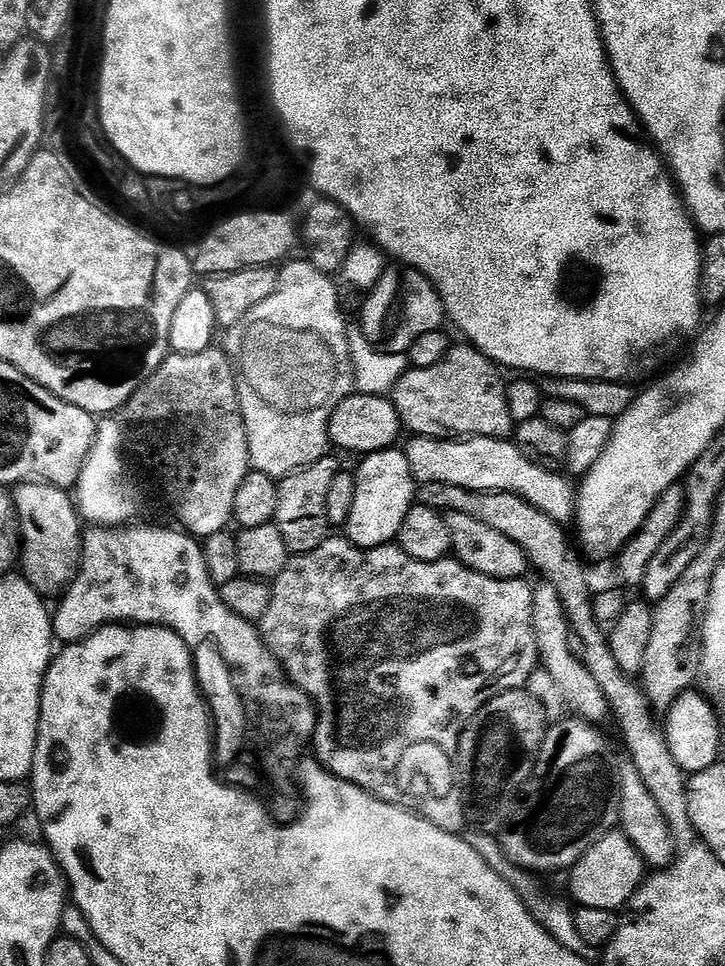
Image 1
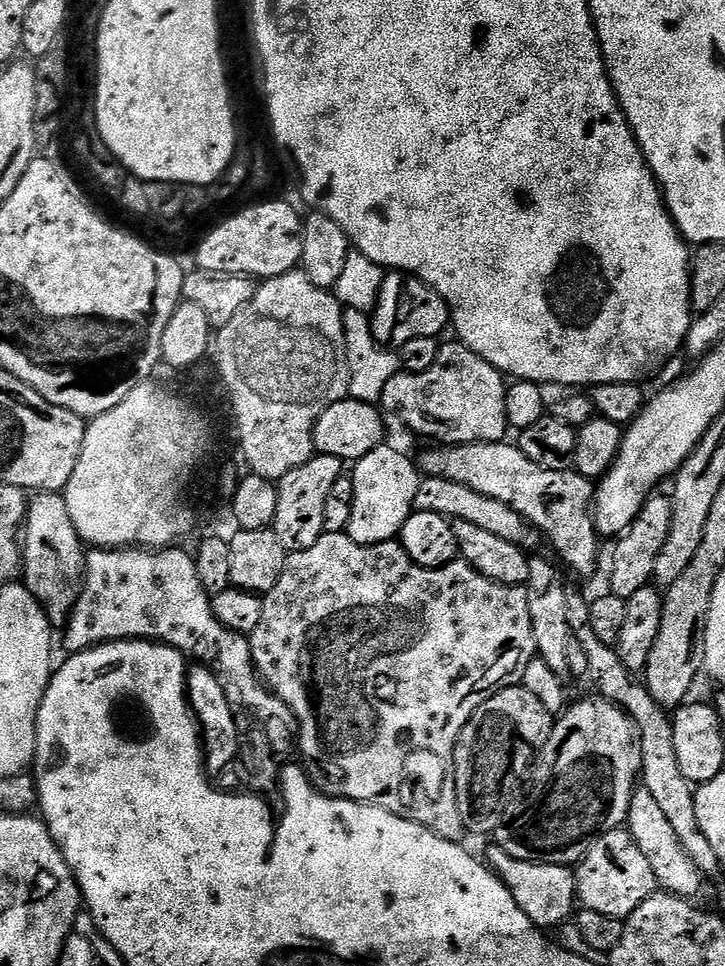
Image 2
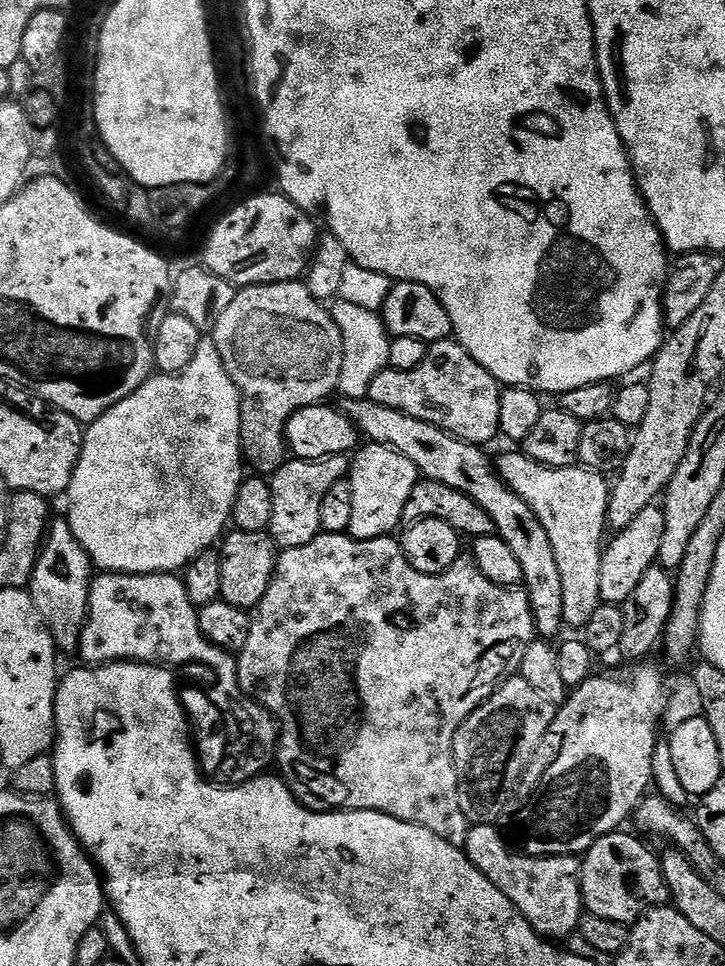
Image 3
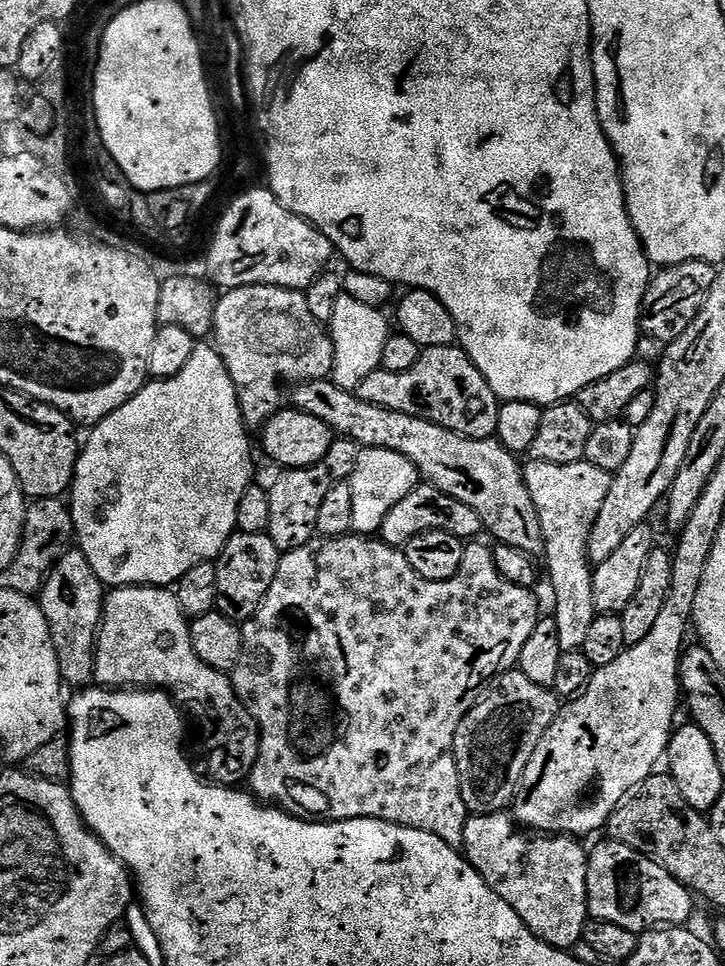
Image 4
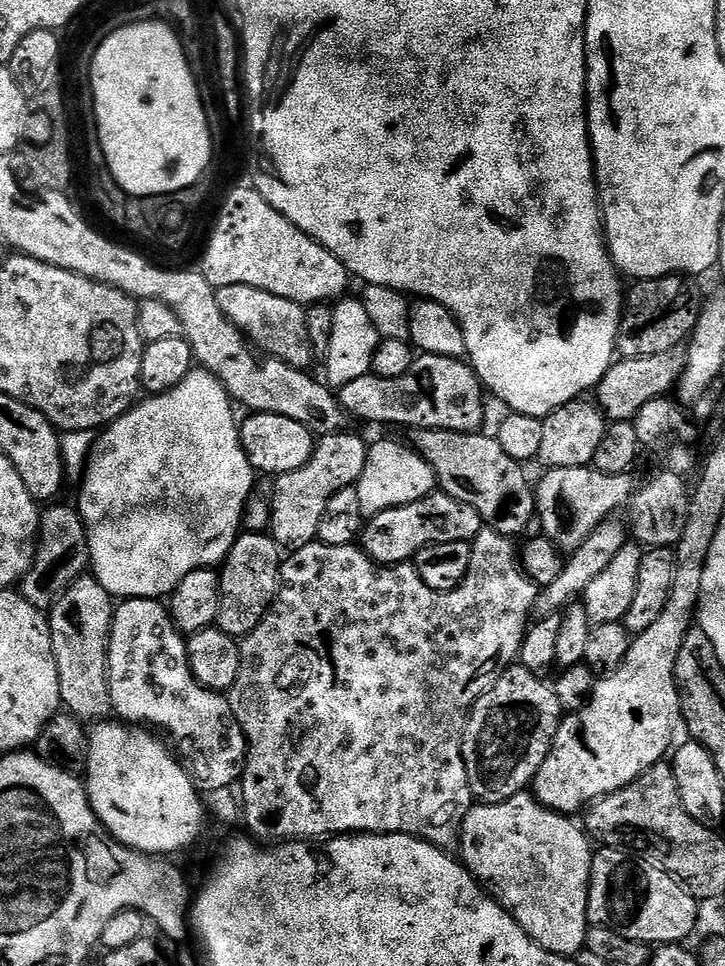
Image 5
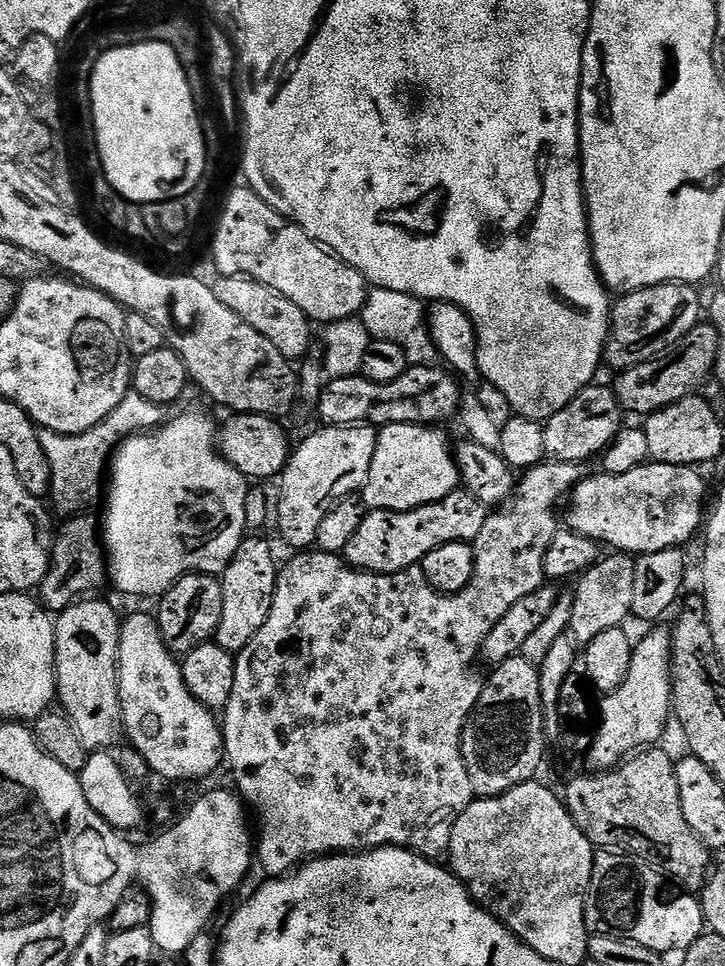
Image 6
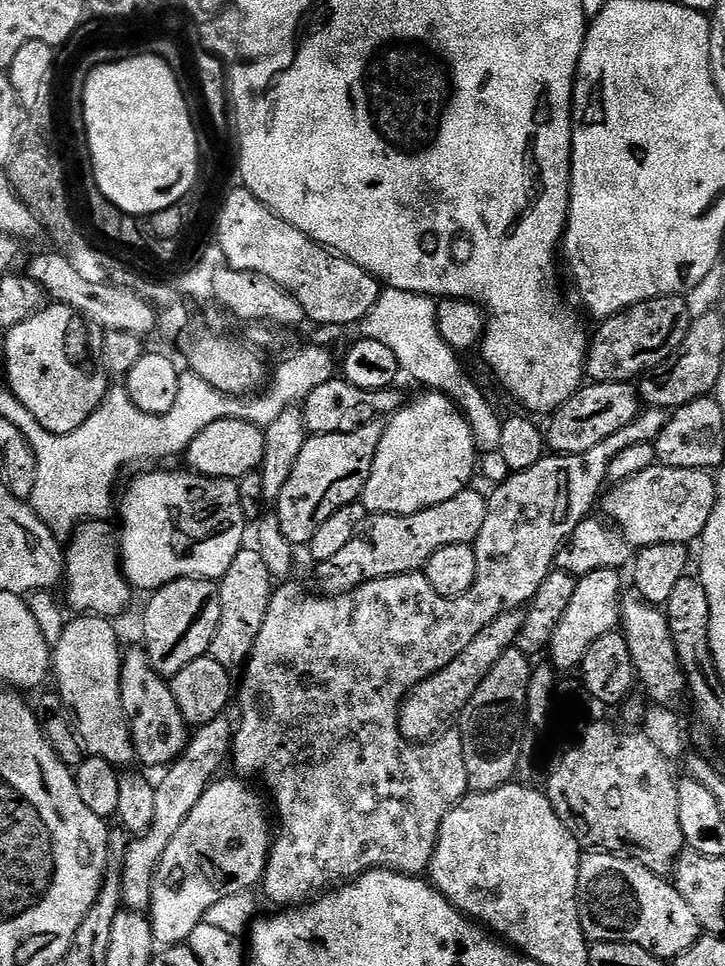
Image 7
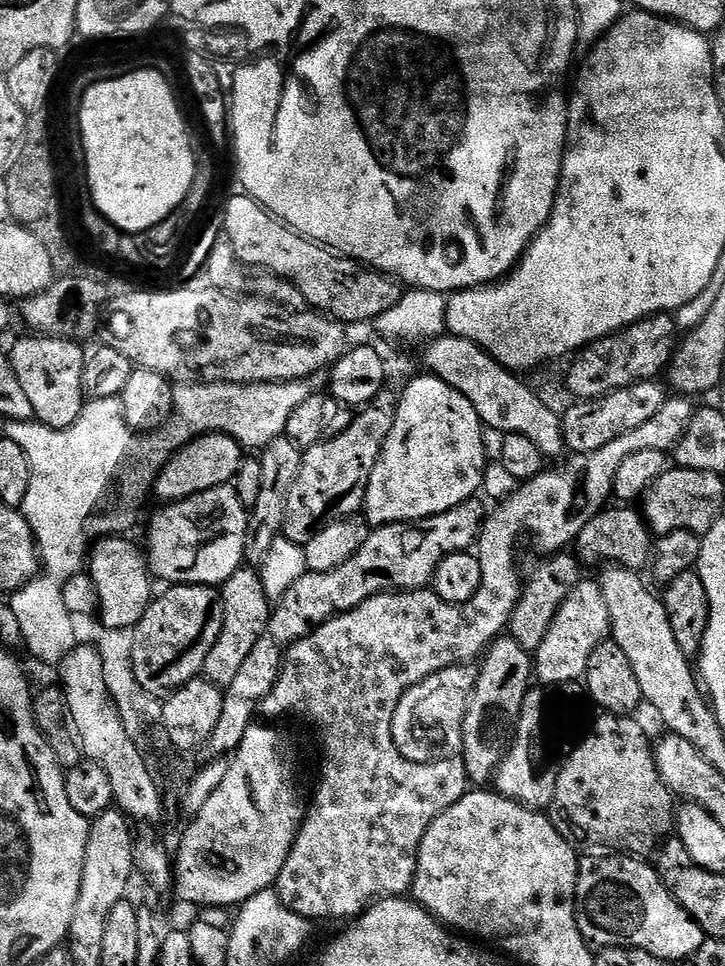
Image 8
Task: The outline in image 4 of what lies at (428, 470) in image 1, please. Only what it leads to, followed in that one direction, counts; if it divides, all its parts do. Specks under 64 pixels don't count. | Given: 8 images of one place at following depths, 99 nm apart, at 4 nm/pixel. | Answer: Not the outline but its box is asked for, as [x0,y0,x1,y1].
[523,459,612,652]

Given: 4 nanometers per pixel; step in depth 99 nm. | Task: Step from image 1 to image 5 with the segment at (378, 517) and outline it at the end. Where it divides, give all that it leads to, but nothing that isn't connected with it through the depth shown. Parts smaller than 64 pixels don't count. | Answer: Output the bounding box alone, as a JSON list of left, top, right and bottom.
[354,440,437,518]

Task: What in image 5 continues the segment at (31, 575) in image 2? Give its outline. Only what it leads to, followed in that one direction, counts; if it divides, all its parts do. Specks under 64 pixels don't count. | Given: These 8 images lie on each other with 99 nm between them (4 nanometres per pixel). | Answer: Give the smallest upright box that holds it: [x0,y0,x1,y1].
[51,574,114,722]

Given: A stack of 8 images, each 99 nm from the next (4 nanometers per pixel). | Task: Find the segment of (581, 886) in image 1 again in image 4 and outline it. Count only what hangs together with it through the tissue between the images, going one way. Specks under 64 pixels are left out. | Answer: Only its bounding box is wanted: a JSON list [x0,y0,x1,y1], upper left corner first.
[586,838,694,934]

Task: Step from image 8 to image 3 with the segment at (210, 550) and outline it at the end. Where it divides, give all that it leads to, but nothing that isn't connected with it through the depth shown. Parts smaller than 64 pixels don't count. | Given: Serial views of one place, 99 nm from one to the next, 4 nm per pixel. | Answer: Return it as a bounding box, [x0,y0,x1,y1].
[66,338,246,576]

